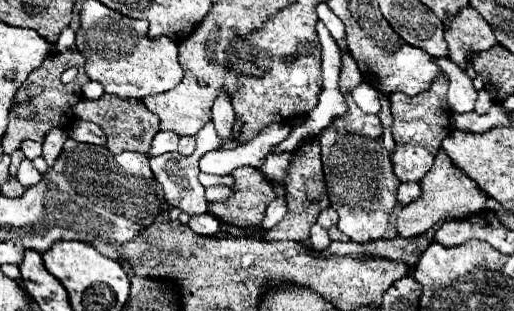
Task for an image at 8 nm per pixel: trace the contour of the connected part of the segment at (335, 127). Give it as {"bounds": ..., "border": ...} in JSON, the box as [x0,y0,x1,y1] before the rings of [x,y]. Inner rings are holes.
{"bounds":[319,48,399,244],"border":[[[341,48],[339,88],[345,96],[349,110],[345,116],[335,118],[319,134],[327,190],[329,190],[331,206],[339,214],[337,228],[357,244],[383,238],[383,234],[389,228],[389,216],[397,206],[397,188],[399,188],[399,178],[393,172],[389,152],[383,146],[383,126],[379,116],[365,114],[351,96],[351,90],[357,88],[361,82],[363,82],[361,70],[357,68],[349,50]]]}

